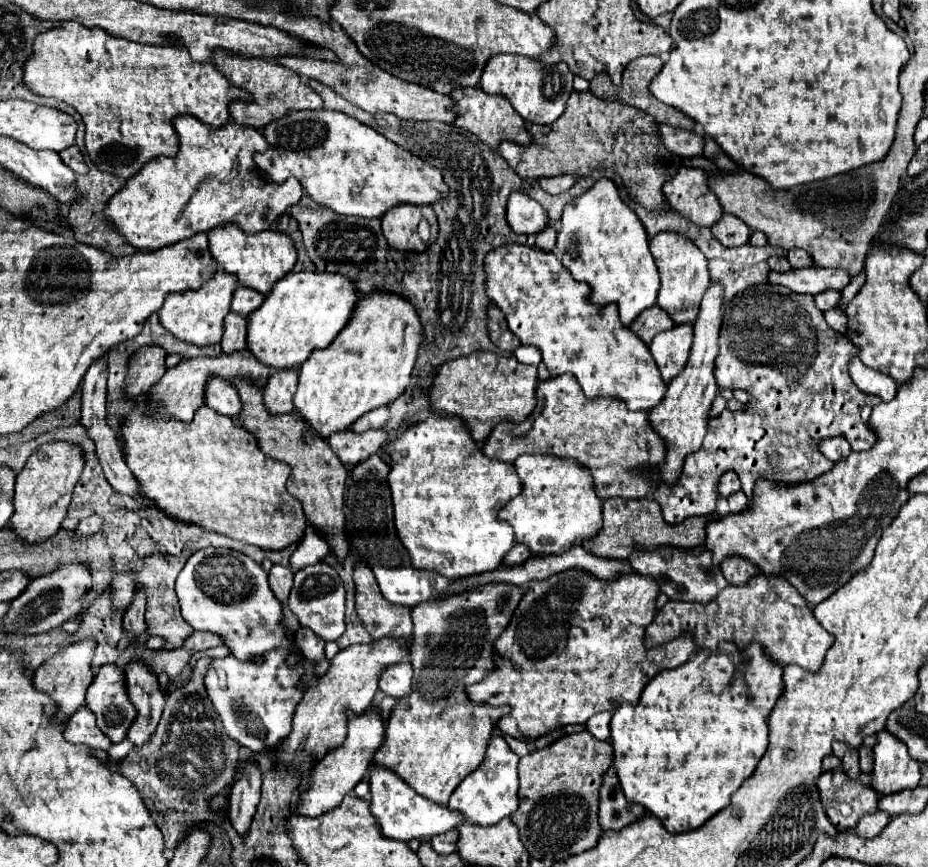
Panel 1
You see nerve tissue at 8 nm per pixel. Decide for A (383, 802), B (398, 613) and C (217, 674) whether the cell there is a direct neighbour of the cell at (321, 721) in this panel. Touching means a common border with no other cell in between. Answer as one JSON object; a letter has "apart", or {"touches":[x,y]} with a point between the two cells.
{"A":"apart","B":{"touches":[392,638]},"C":{"touches":[290,723]}}

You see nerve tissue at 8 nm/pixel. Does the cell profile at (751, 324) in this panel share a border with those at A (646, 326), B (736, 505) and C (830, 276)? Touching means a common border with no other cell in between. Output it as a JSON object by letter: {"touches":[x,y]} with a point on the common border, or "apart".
{"A":"apart","B":{"touches":[745,494]},"C":{"touches":[790,288]}}

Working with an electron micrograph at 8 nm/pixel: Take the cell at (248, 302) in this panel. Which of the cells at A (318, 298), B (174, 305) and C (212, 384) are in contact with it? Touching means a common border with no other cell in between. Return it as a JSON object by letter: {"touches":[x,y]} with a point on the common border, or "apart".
{"A":{"touches":[257,307]},"B":{"touches":[232,298]},"C":"apart"}

